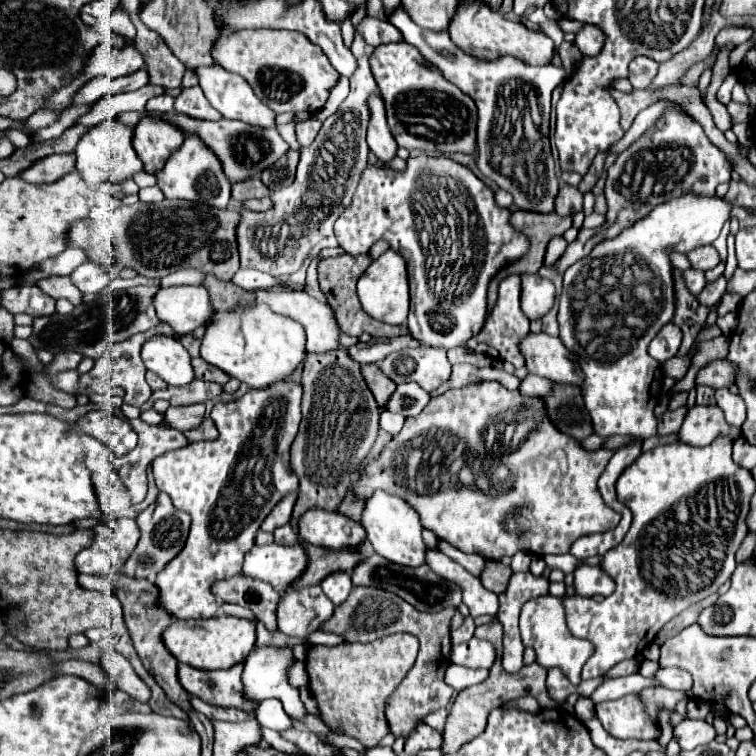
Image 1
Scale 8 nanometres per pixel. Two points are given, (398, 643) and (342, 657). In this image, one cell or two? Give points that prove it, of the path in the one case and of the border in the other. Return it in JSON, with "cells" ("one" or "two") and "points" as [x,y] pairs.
{"cells":"one","points":[[370,663]]}

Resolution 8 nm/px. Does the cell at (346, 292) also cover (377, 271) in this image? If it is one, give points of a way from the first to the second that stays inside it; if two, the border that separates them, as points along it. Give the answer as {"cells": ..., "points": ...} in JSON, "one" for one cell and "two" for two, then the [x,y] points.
{"cells":"two","points":[[373,262],[364,273],[361,273],[357,283],[357,295],[364,312],[374,318],[375,321],[380,321],[387,325],[403,326],[406,324]]}

